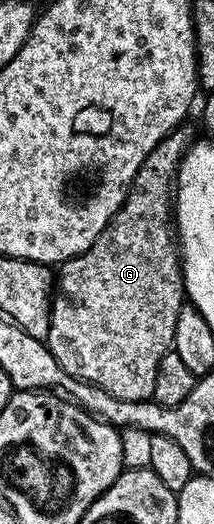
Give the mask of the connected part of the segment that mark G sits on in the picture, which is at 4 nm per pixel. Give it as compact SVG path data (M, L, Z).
M183 124L170 131L170 135L140 164L134 177L132 192L126 195L124 204L112 216L112 220L100 232L98 239L82 254L61 263L56 274L56 289L50 308L50 331L44 340L52 356L64 368L64 372L83 383L91 382L104 394L120 400L144 402L154 397L156 368L160 360L171 350L176 332L176 316L184 304L182 285L182 259L176 245L176 234L169 225L162 226L162 214L158 211L158 198L154 193L173 191L178 177L178 166L196 135L190 124Z

